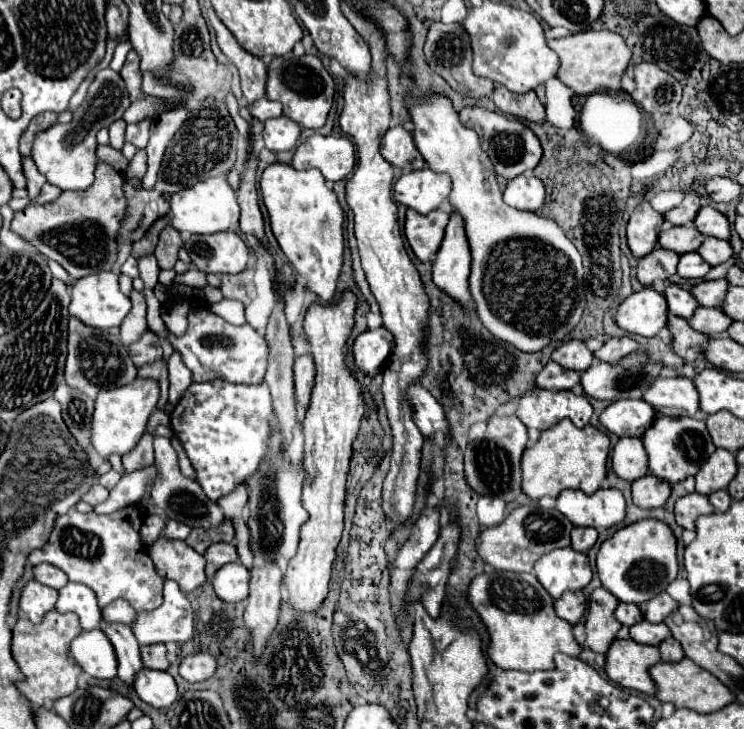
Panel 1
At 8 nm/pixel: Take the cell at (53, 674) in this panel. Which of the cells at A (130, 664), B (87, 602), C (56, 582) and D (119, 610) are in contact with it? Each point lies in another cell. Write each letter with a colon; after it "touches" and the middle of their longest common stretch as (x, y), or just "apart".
A: apart
B: touches (73, 613)
C: apart
D: apart

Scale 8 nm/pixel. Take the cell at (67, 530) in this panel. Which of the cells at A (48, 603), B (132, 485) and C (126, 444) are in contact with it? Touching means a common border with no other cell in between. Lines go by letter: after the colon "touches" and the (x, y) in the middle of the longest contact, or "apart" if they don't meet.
A: apart
B: touches (116, 509)
C: apart

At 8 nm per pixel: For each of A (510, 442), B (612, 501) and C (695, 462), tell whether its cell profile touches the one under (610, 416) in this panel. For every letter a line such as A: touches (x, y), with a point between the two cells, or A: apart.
A: apart
B: apart
C: touches (649, 426)

